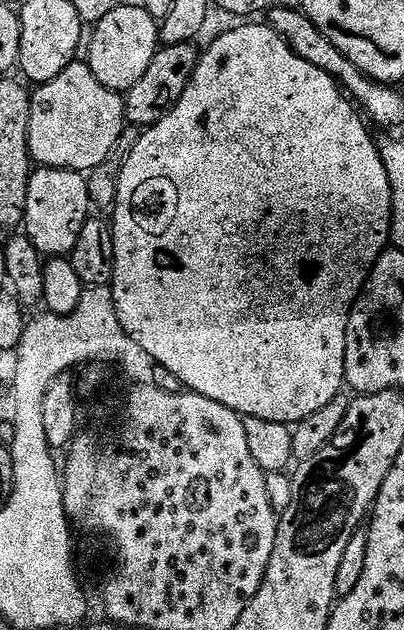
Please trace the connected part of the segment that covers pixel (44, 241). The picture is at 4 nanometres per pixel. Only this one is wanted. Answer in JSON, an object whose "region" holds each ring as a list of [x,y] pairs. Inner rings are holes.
{"region":[[[36,169],[29,180],[29,196],[25,200],[23,226],[27,239],[48,259],[70,255],[92,210],[87,178],[80,171]]]}

